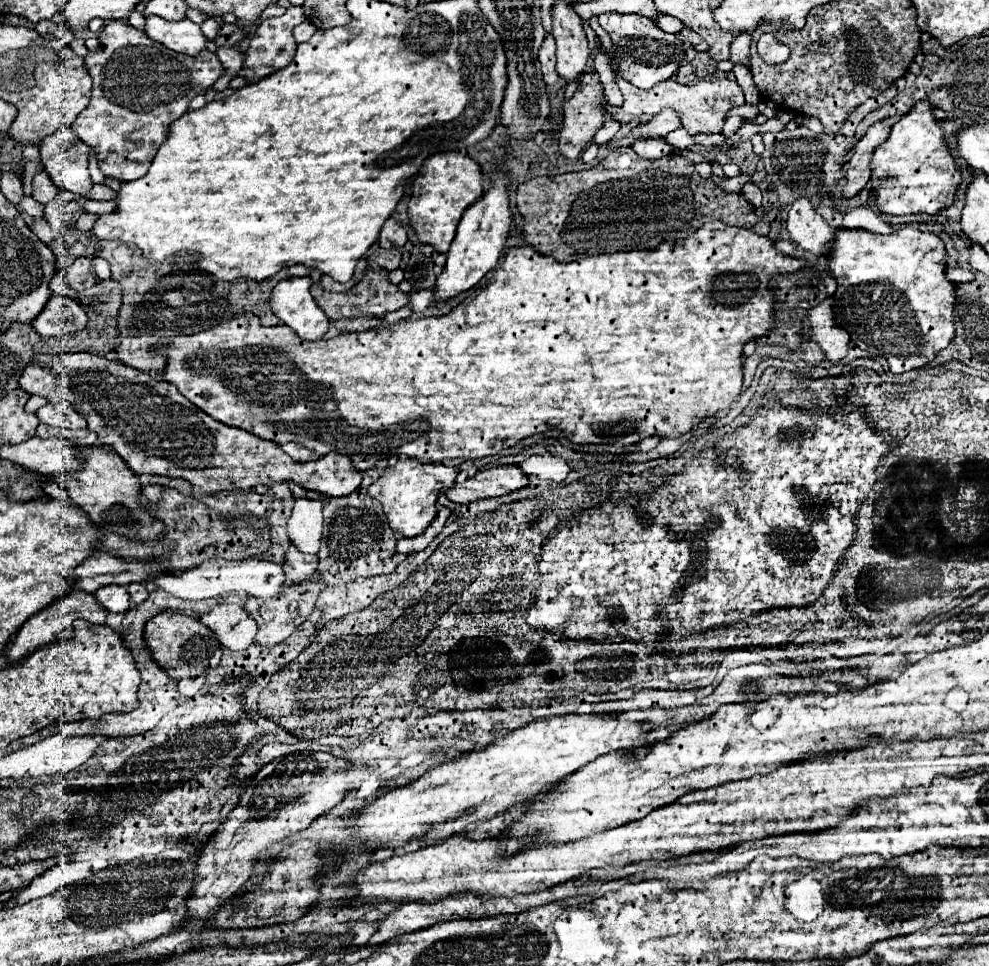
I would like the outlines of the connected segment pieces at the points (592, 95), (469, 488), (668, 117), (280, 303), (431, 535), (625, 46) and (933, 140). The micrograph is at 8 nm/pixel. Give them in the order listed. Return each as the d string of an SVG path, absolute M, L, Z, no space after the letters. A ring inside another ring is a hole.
M588 70L588 74L580 76L578 84L580 84L580 88L574 92L574 96L564 102L564 122L562 122L562 130L558 134L560 152L566 158L576 158L586 148L586 144L592 142L594 134L602 128L604 114L606 114L606 110L602 110L604 94L602 94L602 82L600 82L598 74L594 70Z
M498 466L478 472L462 484L446 490L446 496L458 504L470 504L482 498L496 498L528 486L528 476L518 466Z
M666 108L666 110L662 110L660 114L656 114L650 122L638 124L638 126L634 128L634 132L636 132L636 134L646 134L646 136L652 136L652 138L662 138L664 134L668 134L668 132L680 128L680 126L682 126L682 124L680 124L680 114L678 114L676 110Z
M308 276L280 280L272 292L270 308L282 324L294 328L304 340L320 340L328 332L330 320L314 302Z
M440 508L438 510L438 514L436 514L436 518L434 518L434 522L422 532L422 534L418 534L418 538L400 538L398 540L398 552L402 552L402 554L410 554L410 552L420 552L420 550L424 550L440 532L442 532L442 528L444 528L444 524L446 524L446 520L450 518L450 510L448 508Z
M604 12L600 14L600 24L610 34L614 42L614 50L618 54L618 66L614 60L610 64L616 72L620 72L620 78L624 78L630 84L644 84L644 90L650 90L658 82L666 82L674 78L680 66L686 64L684 44L680 36L660 30L652 20L640 14Z
M928 100L918 102L900 122L892 126L890 138L872 154L872 184L876 190L878 208L884 214L936 214L956 200L956 190L962 184L960 168L948 150L946 136L932 114Z

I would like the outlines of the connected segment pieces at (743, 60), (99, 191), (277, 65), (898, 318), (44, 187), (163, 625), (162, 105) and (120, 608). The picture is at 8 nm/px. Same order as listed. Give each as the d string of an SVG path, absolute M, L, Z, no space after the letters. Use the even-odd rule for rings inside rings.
M740 34L730 48L730 62L732 64L744 64L750 68L750 34Z
M96 184L92 190L90 190L90 194L88 194L88 198L90 200L114 200L114 190L112 188L108 188L108 186L104 186L104 184Z
M290 6L282 16L278 18L268 18L264 20L258 30L252 34L250 38L250 44L248 44L248 50L246 50L246 60L244 60L244 66L242 70L236 74L236 76L242 76L246 78L246 84L250 82L258 82L270 74L274 74L276 70L284 68L286 64L292 62L294 54L296 54L296 40L292 36L292 30L296 24L304 22L306 16L304 16L304 10L302 8L296 8L296 6Z
M902 228L898 232L892 232L888 236L884 234L874 234L874 232L866 232L866 230L836 230L836 238L834 238L834 250L828 258L828 266L832 270L832 276L838 282L838 290L834 294L834 310L836 310L836 320L838 324L850 334L852 342L860 348L860 350L868 350L874 356L886 356L890 368L894 370L894 374L902 374L908 370L916 370L922 368L926 364L930 364L934 360L934 356L944 350L950 340L954 338L954 306L956 306L956 294L954 294L954 284L946 278L946 262L948 262L948 254L944 248L944 242L932 234L932 232L920 232L916 228Z
M40 172L34 176L32 180L32 196L34 200L38 200L40 204L48 204L50 200L54 200L58 196L58 186L54 186L54 182L50 182L50 176L46 172Z
M160 612L154 618L146 622L144 628L144 640L152 652L152 658L156 664L172 678L172 680L182 680L182 678L196 678L206 672L210 656L220 648L218 638L210 628L206 628L200 620L176 614L176 612Z
M108 20L98 36L100 48L84 58L94 80L92 102L78 114L72 130L78 138L94 148L98 166L106 178L132 182L146 174L158 146L166 138L170 124L178 120L194 96L204 94L222 74L224 68L216 54L202 50L196 56L186 56L160 46L142 30L136 30L120 20ZM146 46L146 54L114 56L122 48Z
M102 586L96 594L100 606L108 612L128 612L130 610L130 594L124 586Z

